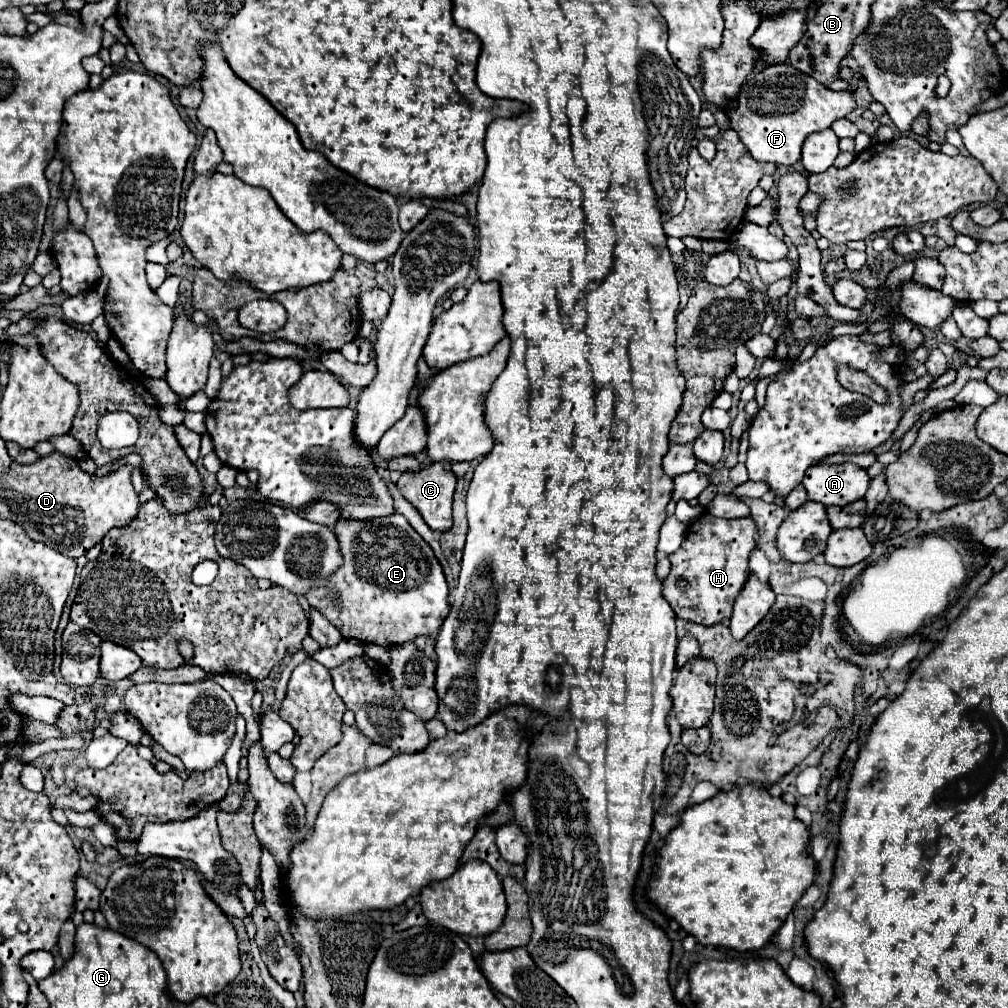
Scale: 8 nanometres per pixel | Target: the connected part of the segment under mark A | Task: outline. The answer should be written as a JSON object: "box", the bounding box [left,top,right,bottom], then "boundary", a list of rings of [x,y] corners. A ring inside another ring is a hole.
{"box":[802,462,870,506],"boundary":[[[852,462],[816,464],[806,472],[802,484],[808,490],[808,498],[814,502],[824,506],[846,506],[864,498],[870,476],[864,468]]]}

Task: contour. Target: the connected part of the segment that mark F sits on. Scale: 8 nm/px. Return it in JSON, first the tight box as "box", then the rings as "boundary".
{"box":[730,64,856,164],"boundary":[[[770,64],[748,76],[738,94],[738,108],[730,116],[730,128],[738,132],[754,160],[796,164],[806,136],[830,128],[832,122],[846,118],[854,106],[856,102],[850,92],[828,90],[790,64]]]}

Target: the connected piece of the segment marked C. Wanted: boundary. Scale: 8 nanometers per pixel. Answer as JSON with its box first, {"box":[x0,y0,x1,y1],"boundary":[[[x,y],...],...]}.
{"box":[398,460,456,532],"boundary":[[[448,460],[432,462],[428,466],[422,466],[418,472],[402,472],[402,476],[398,480],[398,488],[404,494],[404,498],[410,500],[418,508],[418,512],[422,514],[426,524],[432,530],[438,530],[438,532],[444,532],[452,526],[454,486],[456,486],[456,476],[452,472],[452,462],[448,462]]]}

